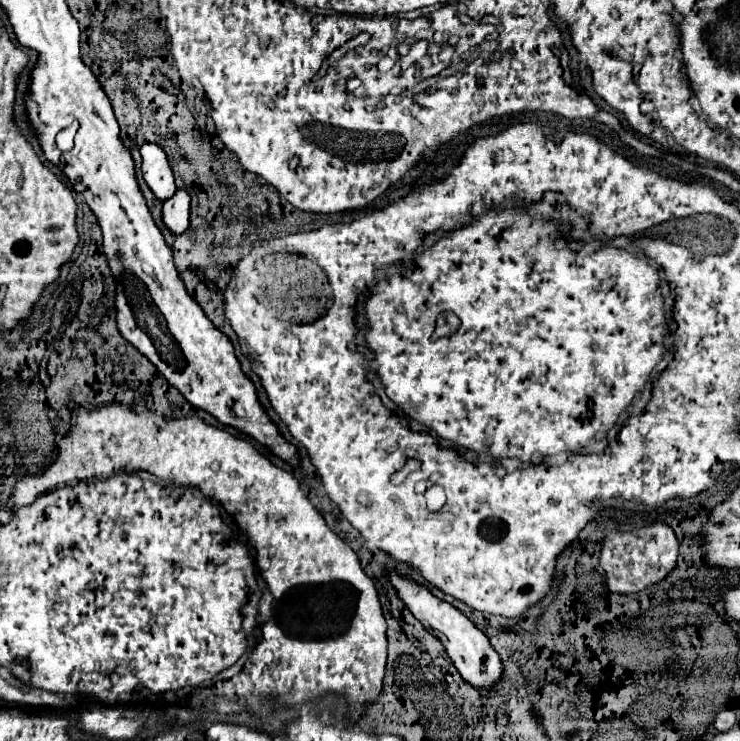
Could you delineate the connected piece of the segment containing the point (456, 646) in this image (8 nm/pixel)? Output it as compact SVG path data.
M390 575L390 583L396 587L400 599L406 603L406 607L412 611L412 615L426 627L426 631L440 639L448 657L452 659L454 667L458 669L458 673L462 675L462 679L466 683L470 683L476 689L488 691L488 689L494 689L502 681L502 659L500 659L500 655L492 649L488 637L480 629L476 629L468 617L464 617L450 603L436 599L426 587L414 583L410 579Z

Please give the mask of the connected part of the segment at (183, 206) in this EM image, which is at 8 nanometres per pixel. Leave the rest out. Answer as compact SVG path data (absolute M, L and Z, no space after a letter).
M178 189L170 199L164 201L162 219L172 233L180 235L190 225L188 217L190 217L190 195L184 189Z

